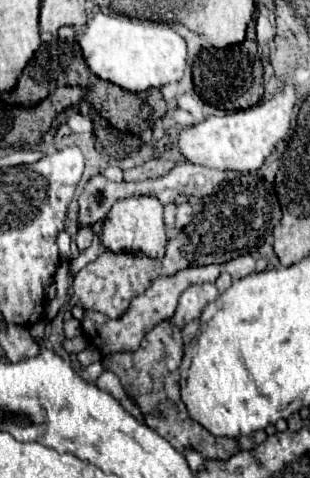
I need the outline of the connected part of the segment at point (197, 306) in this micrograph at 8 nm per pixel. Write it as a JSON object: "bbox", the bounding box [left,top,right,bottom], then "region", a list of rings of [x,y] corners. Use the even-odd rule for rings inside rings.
{"bbox":[171,282,219,328],"region":[[[205,282],[205,284],[193,284],[189,286],[181,298],[179,298],[179,306],[171,318],[171,324],[175,324],[177,328],[183,328],[187,322],[195,320],[201,316],[201,310],[207,302],[215,300],[219,296],[217,292],[217,286],[211,284],[211,282]]]}

